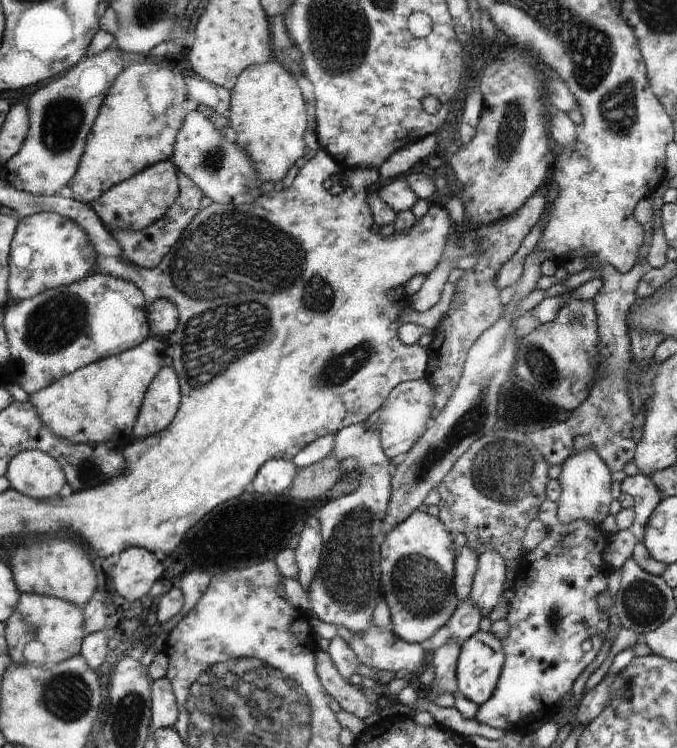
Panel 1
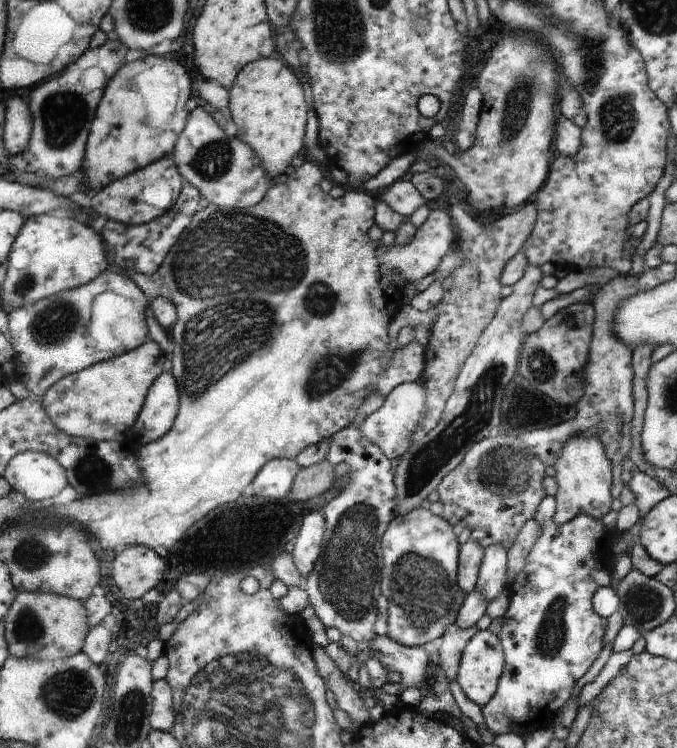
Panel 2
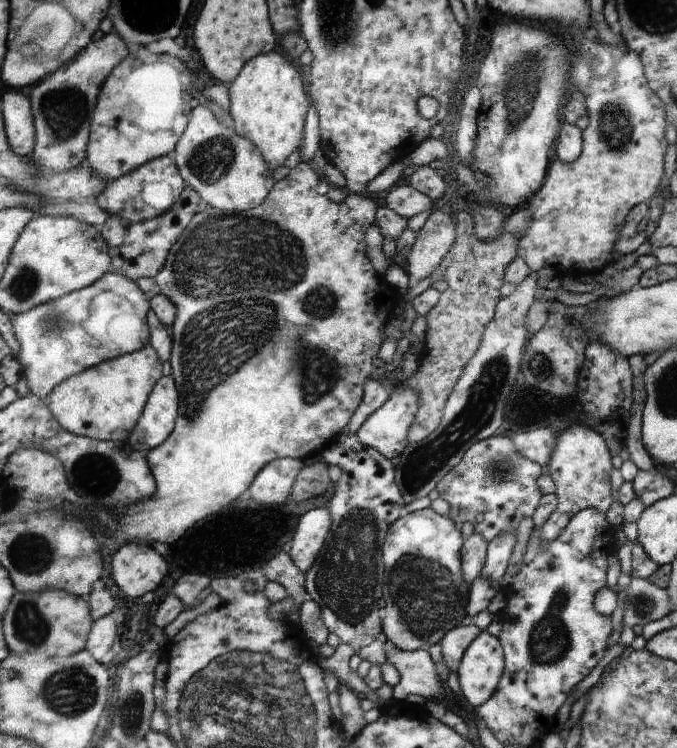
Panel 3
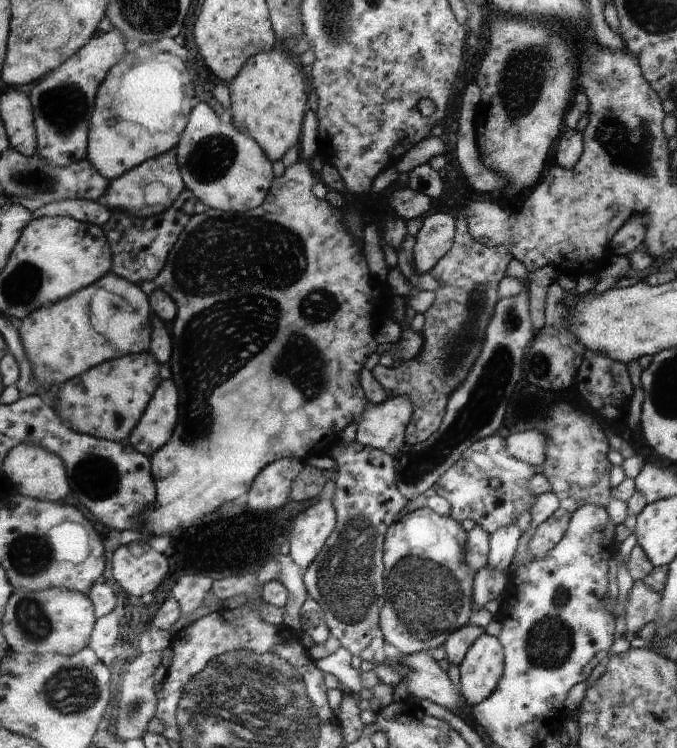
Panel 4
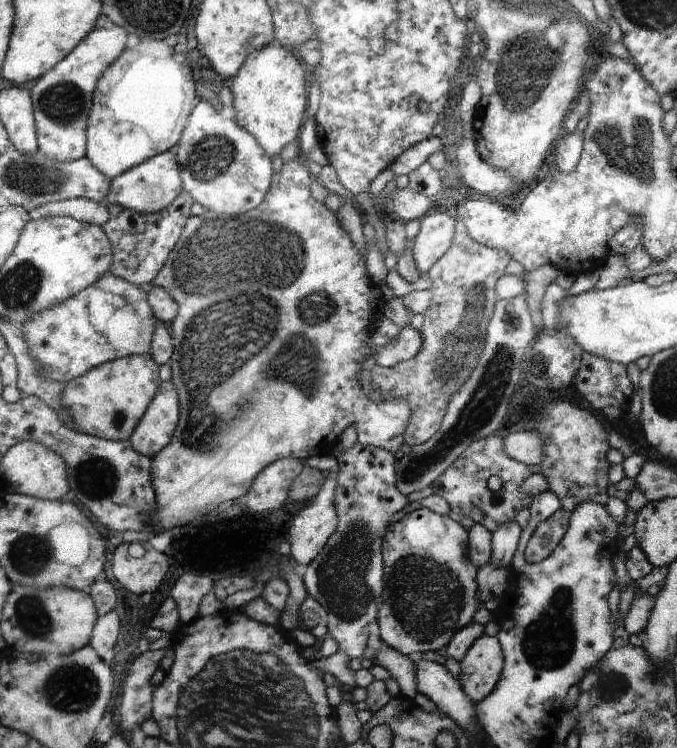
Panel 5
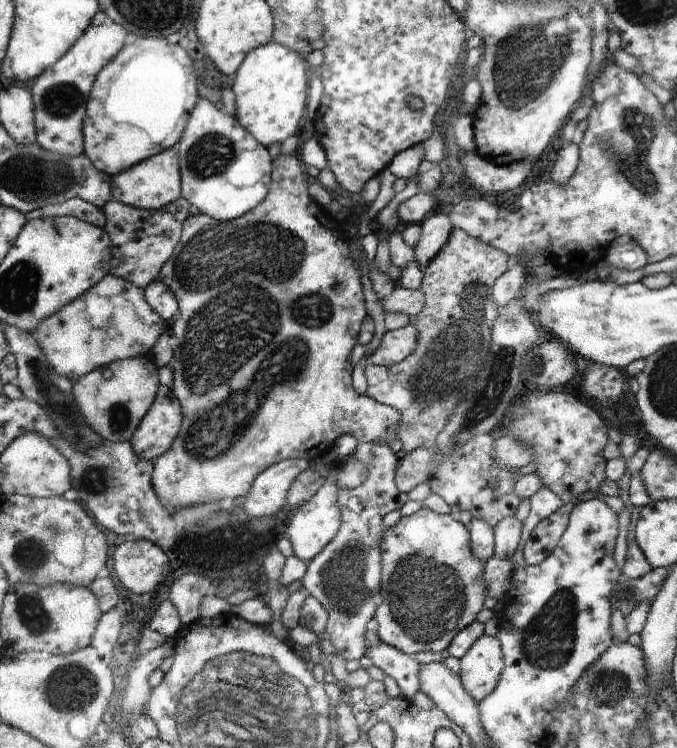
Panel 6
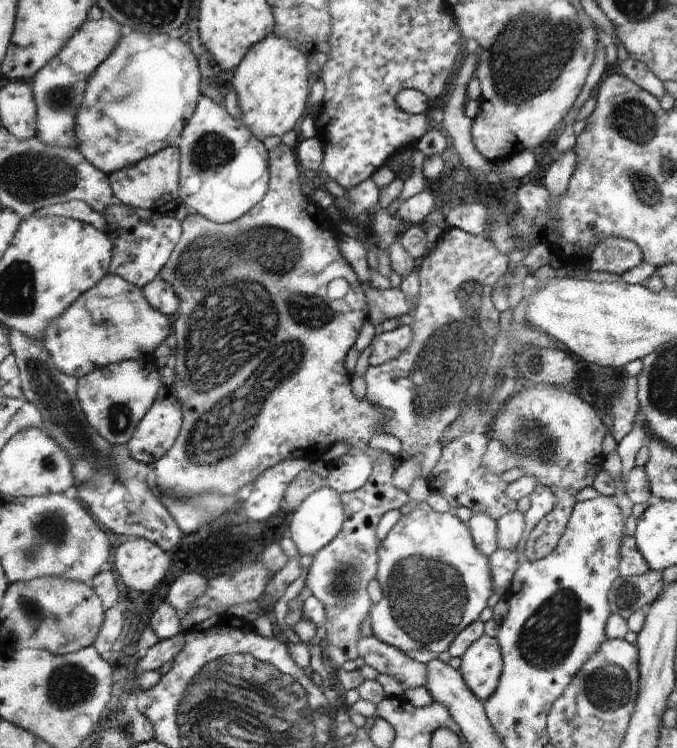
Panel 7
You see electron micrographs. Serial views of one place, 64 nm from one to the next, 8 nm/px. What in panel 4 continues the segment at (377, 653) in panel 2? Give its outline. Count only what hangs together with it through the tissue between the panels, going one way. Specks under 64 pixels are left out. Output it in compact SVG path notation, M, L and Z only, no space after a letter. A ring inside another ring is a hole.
M418 652L409 656L403 656L404 664L410 666L406 682L396 685L393 699L407 697L408 690L413 695L413 699L424 698L440 708L450 712L454 717L462 718L466 700L458 686L454 684L447 674L447 671L441 668L432 654L429 652Z

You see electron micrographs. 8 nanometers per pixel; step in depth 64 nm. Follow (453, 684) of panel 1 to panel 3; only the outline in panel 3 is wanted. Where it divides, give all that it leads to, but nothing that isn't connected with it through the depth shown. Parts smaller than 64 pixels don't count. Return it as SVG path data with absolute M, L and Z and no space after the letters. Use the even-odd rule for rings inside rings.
M471 623L450 630L450 633L446 634L445 638L442 638L442 642L440 642L442 664L446 665L449 671L457 671L468 646L476 640L480 632L480 628Z

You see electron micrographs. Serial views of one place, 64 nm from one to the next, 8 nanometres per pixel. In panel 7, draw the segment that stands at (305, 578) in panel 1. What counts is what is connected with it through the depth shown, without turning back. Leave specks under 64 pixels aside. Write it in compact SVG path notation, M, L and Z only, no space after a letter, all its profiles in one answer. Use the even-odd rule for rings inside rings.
M323 487L310 494L310 497L307 497L305 502L302 502L302 505L293 513L290 538L298 547L299 555L306 554L306 556L315 556L334 541L334 538L337 538L337 535L344 529L346 520L341 496L329 487Z

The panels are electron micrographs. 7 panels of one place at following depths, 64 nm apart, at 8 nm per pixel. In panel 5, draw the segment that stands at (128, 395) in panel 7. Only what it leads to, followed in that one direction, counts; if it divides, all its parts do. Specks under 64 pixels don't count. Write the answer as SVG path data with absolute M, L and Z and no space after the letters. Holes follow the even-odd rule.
M150 354L117 359L66 383L64 408L81 433L110 441L128 441L158 392L158 364Z

